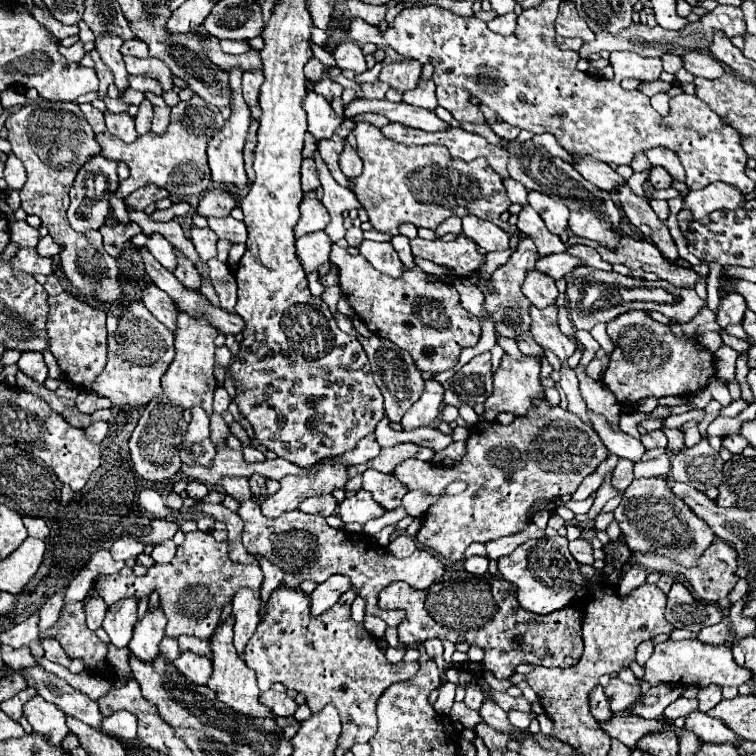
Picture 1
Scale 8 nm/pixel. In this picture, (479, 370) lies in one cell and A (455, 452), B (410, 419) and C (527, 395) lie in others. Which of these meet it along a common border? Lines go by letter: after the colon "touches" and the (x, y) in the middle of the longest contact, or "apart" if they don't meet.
A: apart
B: touches (444, 393)
C: touches (492, 388)

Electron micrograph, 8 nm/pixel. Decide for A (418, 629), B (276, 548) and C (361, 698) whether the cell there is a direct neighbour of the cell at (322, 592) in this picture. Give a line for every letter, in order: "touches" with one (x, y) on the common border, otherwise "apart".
A: apart
B: touches (338, 574)
C: touches (323, 611)

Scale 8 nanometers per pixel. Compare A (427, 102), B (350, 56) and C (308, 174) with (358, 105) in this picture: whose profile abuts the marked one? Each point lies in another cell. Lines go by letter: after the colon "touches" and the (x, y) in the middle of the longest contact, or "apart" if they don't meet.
A: touches (417, 106)
B: apart
C: apart

